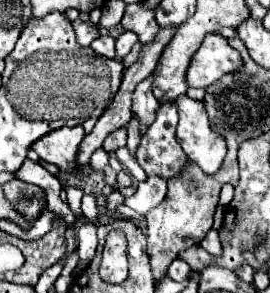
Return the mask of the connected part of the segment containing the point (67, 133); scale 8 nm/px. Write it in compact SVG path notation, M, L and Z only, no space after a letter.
M60 127L58 131L50 131L44 139L38 139L32 149L48 163L54 163L60 171L72 173L76 171L76 151L84 137L84 127Z

